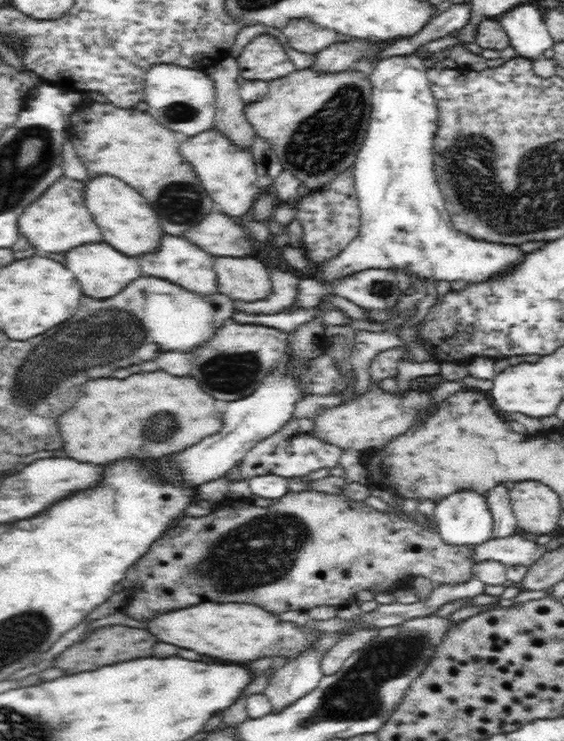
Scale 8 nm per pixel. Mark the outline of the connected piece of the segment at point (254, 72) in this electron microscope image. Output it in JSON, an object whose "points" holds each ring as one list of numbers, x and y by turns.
{"points":[[258,34,238,58,238,74,244,80,274,81,296,72,282,44,270,34]]}

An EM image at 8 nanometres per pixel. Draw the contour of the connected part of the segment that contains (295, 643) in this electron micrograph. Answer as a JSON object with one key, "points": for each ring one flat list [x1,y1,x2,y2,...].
{"points":[[202,602,187,607,170,609,145,620,144,630,162,642,179,648,190,648,200,654,216,658,230,658,242,663,262,655,286,653,296,656,316,636,305,634,303,627,277,619,277,614,258,608,254,604,216,604]]}

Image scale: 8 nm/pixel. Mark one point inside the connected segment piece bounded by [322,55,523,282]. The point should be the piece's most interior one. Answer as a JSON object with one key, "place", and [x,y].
{"place":[404,224]}

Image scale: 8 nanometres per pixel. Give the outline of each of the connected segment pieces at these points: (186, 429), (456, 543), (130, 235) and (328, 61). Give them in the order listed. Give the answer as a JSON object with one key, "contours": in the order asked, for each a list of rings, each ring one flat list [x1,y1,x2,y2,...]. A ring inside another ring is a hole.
{"contours":[[[142,372,132,374,126,380,102,378,92,380,90,384,86,384,86,388,82,388,82,396,78,398,76,406,58,418,59,431,62,432,68,456,74,458,76,462,104,465,106,460,110,462,118,457,126,457,122,456,122,452,134,454,136,457,180,453,220,431,223,420,222,415,215,409,215,401,206,392,202,392,198,381,192,376,174,378,168,376,166,372]],[[458,492,441,499,435,506,431,521,442,544,450,549,472,549,491,540,492,515,487,501,471,492]],[[97,174,87,178,83,188,86,208,94,224,102,230,104,242,112,244,120,252,126,252,128,256,142,254,146,252,146,248,154,248,154,244,158,244,158,236,162,236,162,230,154,208,144,196,140,196,126,182,110,174]],[[361,41,336,43,334,48,328,48,326,52,320,52,314,56,314,62,310,66,316,74,336,74,350,68,362,54,368,54,367,44]]]}

